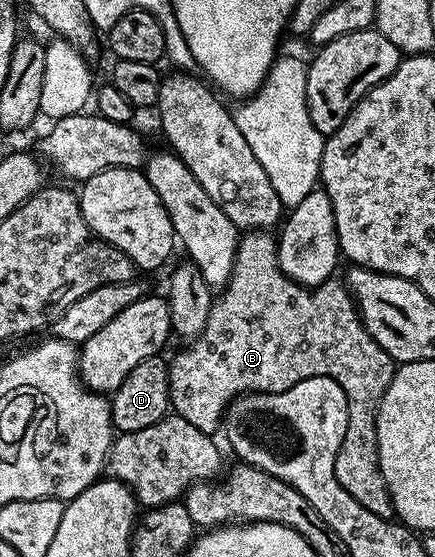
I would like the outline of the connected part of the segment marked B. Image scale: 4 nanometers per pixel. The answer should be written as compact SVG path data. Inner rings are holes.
M268 230L247 231L238 238L233 272L223 290L214 298L205 332L169 363L172 410L191 421L195 429L213 433L216 427L218 430L229 404L240 395L252 395L255 391L279 393L307 377L331 377L343 385L349 410L347 433L335 457L335 477L339 477L339 485L343 485L343 489L347 489L363 509L371 509L371 513L384 519L393 519L391 493L385 488L383 469L379 469L377 436L377 410L383 393L387 393L391 385L395 370L393 358L373 340L371 333L367 333L348 286L342 280L340 283L340 278L328 279L314 288L301 286L283 273L277 256L277 239L269 235L272 234Z

